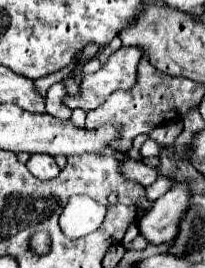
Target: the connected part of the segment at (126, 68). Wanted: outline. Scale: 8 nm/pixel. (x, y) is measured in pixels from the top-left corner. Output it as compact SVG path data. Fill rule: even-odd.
M120 47L108 57L108 61L102 65L98 73L82 77L78 95L66 95L62 103L70 109L80 107L84 111L92 111L98 105L102 105L102 101L106 101L110 93L118 89L130 89L134 85L134 73L140 57L140 49Z

